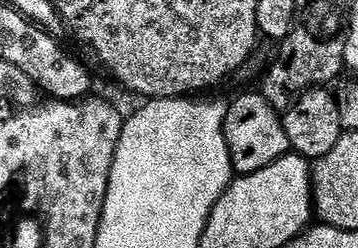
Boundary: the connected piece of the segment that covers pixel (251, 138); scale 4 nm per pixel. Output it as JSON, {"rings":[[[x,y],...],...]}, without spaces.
{"rings":[[[260,93],[229,100],[224,117],[224,141],[228,141],[230,160],[238,175],[251,175],[260,169],[268,169],[268,165],[272,165],[277,159],[291,154],[282,115]]]}

